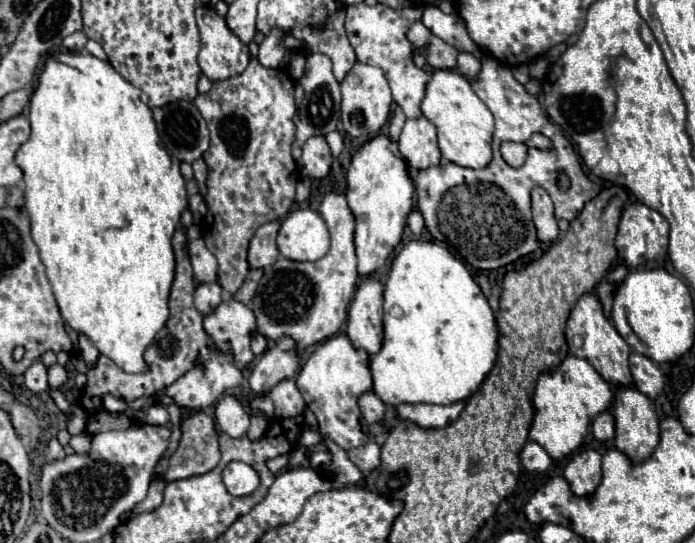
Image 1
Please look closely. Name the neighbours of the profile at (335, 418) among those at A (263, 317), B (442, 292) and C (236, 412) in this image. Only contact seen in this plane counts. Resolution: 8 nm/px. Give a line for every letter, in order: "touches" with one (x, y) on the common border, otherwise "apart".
A: touches (329, 336)
B: touches (370, 372)
C: apart

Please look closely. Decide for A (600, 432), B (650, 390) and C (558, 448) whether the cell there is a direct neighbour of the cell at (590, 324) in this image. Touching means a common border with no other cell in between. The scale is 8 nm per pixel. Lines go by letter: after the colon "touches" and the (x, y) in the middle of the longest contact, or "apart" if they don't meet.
A: apart
B: touches (629, 369)
C: touches (592, 368)

